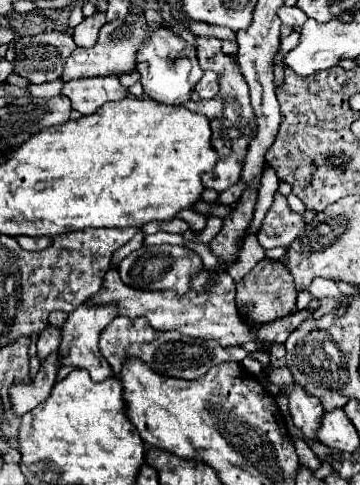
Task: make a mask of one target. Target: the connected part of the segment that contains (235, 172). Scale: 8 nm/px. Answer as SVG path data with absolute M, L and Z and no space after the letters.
M203 36L197 38L197 58L199 58L199 66L203 70L215 70L221 74L221 82L219 82L221 92L213 100L199 100L199 102L189 100L184 106L197 114L207 116L211 122L211 130L213 130L211 146L217 150L219 162L209 174L203 174L203 186L211 188L215 192L223 192L241 180L243 158L247 154L247 146L249 146L251 138L255 138L255 114L253 114L253 108L249 102L247 82L241 74L237 62L231 56L225 56L221 52L221 40L203 38Z

